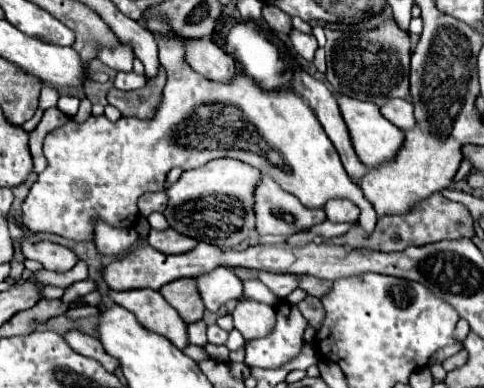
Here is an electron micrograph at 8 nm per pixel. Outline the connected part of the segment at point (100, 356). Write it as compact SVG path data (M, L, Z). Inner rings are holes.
M71 330L65 334L65 340L67 344L77 352L77 354L83 354L87 358L93 358L97 360L107 372L115 372L117 368L117 360L115 358L109 358L101 346L101 342L97 342L97 338L93 336L87 336L79 330Z

